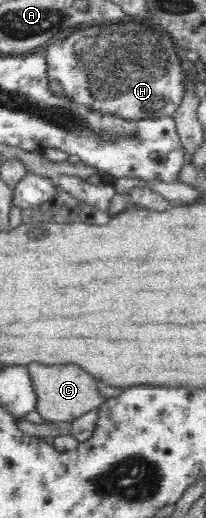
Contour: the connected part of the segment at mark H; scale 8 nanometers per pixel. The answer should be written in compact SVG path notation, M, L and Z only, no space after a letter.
M131 19L115 25L76 30L62 39L49 42L43 50L49 79L59 81L64 94L75 102L102 112L111 112L125 119L173 116L176 107L183 99L184 73L173 39L162 31L160 26L159 22L147 21L147 19L143 21Z

